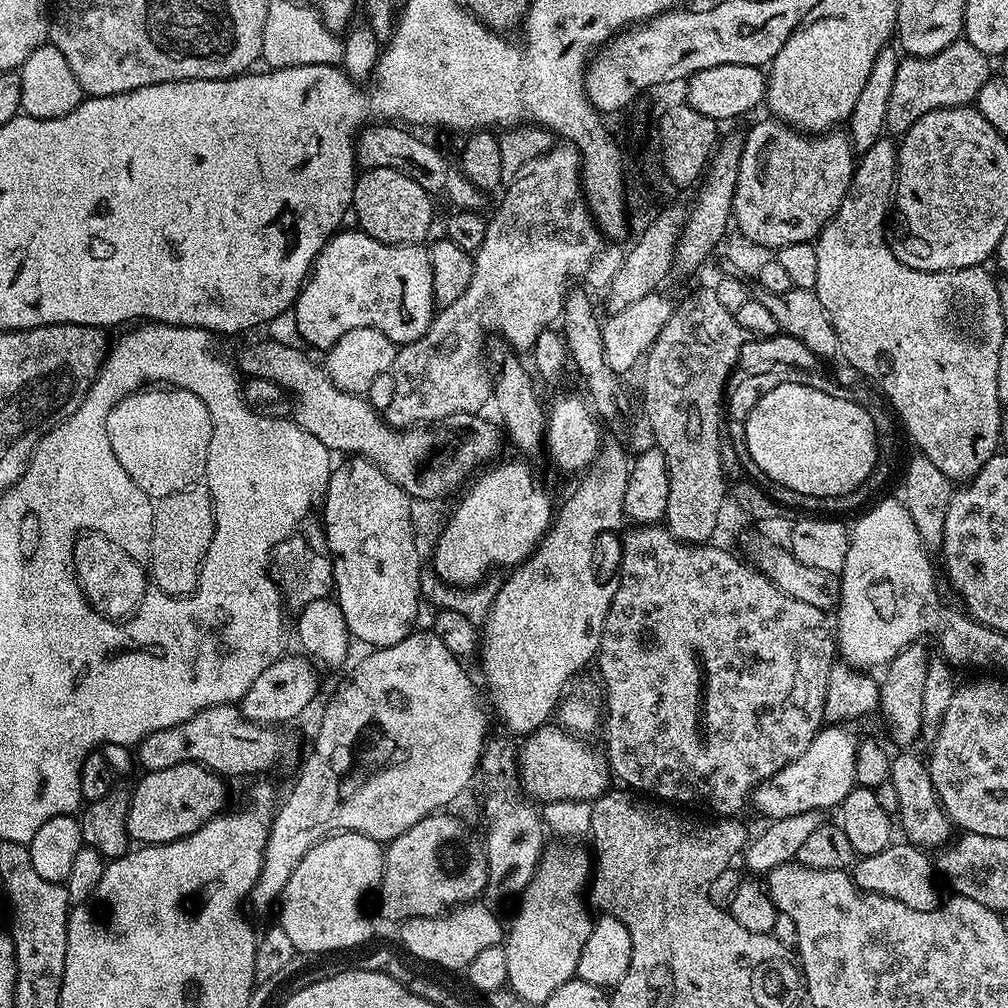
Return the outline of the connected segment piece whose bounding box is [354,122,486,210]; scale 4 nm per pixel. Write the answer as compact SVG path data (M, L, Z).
M376 122L371 126L361 128L354 141L357 165L364 170L369 168L398 170L414 178L414 182L418 182L418 186L422 186L422 190L426 190L429 194L444 192L445 198L452 203L453 209L483 209L485 193L464 175L455 163L448 164L447 158L434 145L427 144L422 137L415 136L412 132L415 131L404 126L397 126L392 122Z

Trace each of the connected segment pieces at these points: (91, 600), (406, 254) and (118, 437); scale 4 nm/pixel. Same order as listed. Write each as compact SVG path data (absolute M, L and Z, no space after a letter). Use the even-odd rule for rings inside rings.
M94 532L79 533L72 547L72 561L76 580L89 606L108 620L120 622L131 616L142 602L145 592L149 591L150 576L145 565L105 536Z
M359 230L344 231L337 231L322 246L312 263L312 271L308 273L304 287L296 296L294 311L301 341L309 349L327 350L354 327L380 330L397 346L422 338L437 311L434 302L434 274L428 248L424 244L387 244L378 242Z
M145 386L121 395L106 418L114 458L153 501L201 483L208 471L212 419L206 402L185 388Z

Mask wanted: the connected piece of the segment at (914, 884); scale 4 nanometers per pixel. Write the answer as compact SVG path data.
M911 842L903 843L889 844L886 850L882 850L882 854L859 857L850 872L853 882L864 892L894 898L902 902L902 906L910 906L913 910L934 910L940 907L942 903L941 881L938 879L938 869L933 857L925 849L917 848Z

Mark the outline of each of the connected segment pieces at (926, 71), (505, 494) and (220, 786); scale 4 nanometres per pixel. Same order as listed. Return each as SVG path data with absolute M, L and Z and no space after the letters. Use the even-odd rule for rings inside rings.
M966 39L955 40L946 50L933 56L905 55L894 77L894 87L890 93L890 106L886 110L887 131L903 134L909 126L918 122L922 114L939 108L963 108L975 101L978 90L986 86L990 75L990 57L982 54L978 46Z
M517 459L485 467L467 485L468 493L457 502L452 517L442 524L435 537L436 549L430 567L441 581L455 586L476 586L493 571L495 564L515 566L527 560L552 527L554 504L552 508L547 490L536 481L531 466L523 464L528 462Z
M200 764L166 766L166 770L144 772L128 798L128 839L140 846L169 844L198 830L207 820L225 811L228 788L225 777Z

